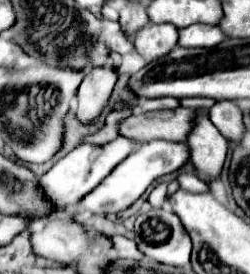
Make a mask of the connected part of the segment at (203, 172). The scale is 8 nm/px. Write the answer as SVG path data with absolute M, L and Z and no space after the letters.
M201 111L201 119L197 119L197 131L189 135L187 143L193 147L191 151L191 161L197 171L197 175L207 183L219 181L225 155L227 155L227 139L217 131L217 127L209 121L207 111Z

